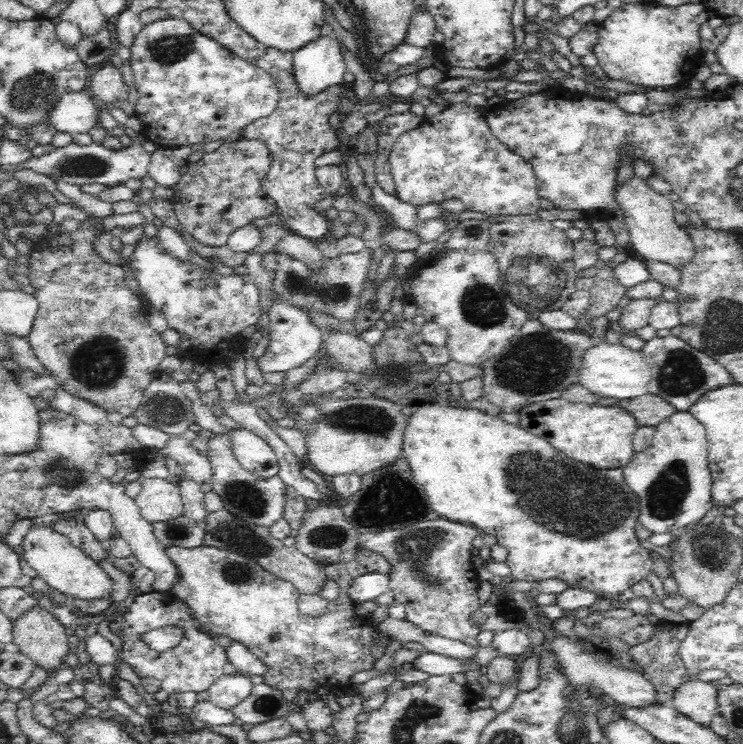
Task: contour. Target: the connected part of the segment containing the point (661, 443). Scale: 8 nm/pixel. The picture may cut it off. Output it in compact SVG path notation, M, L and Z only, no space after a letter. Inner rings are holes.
M675 412L656 428L653 444L624 468L626 481L640 498L640 525L653 534L677 533L697 524L711 505L711 475L705 428L690 412Z

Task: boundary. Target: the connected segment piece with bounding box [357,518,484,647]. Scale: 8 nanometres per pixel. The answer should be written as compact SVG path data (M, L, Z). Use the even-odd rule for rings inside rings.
M438 518L416 522L394 532L360 534L357 542L359 547L381 552L392 561L394 572L389 581L395 601L405 609L404 621L414 624L427 635L440 636L476 647L476 636L480 629L476 628L472 614L479 610L477 591L481 582L478 581L477 568L472 563L472 542L481 537L484 538L484 534L474 527Z

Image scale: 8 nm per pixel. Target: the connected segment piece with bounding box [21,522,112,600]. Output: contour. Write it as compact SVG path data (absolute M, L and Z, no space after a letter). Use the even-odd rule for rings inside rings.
M30 522L30 528L22 540L21 550L26 562L34 568L37 576L46 581L52 588L75 599L93 600L111 594L112 580L103 568L86 556L68 537L56 531L53 524L36 524Z

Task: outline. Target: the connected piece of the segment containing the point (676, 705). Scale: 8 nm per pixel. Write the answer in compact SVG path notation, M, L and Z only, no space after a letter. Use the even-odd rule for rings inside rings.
M692 677L678 684L678 688L673 690L672 698L666 704L694 722L708 726L714 712L719 708L719 685L717 682Z

